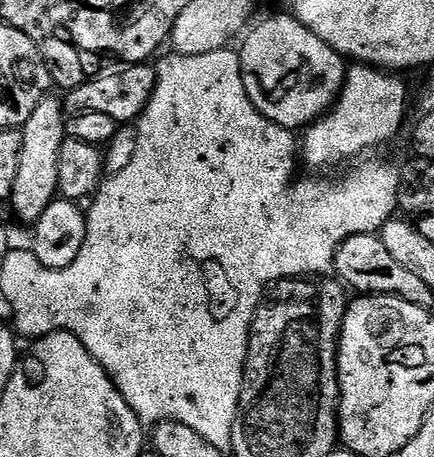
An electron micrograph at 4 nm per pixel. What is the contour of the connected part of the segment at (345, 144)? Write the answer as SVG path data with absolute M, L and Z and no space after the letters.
M353 65L347 71L344 88L340 91L336 105L303 131L303 161L305 158L314 169L324 170L327 166L340 166L348 161L351 163L364 156L359 154L394 141L408 114L408 86L400 78L403 77L386 70L377 70L374 66Z

